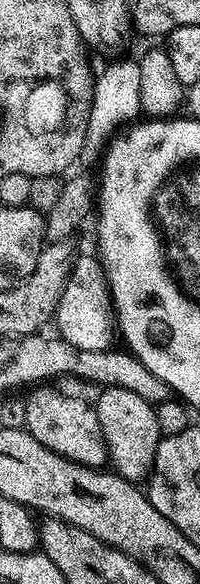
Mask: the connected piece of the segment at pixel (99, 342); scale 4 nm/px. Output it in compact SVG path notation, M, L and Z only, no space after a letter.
M78 254L73 260L69 279L57 302L56 334L79 350L110 350L114 332L111 330L111 300L100 262L92 254Z

